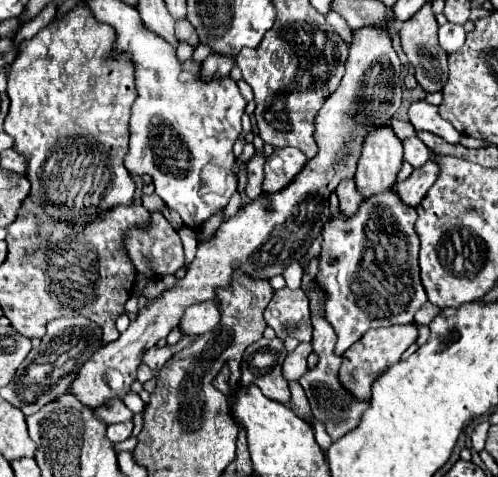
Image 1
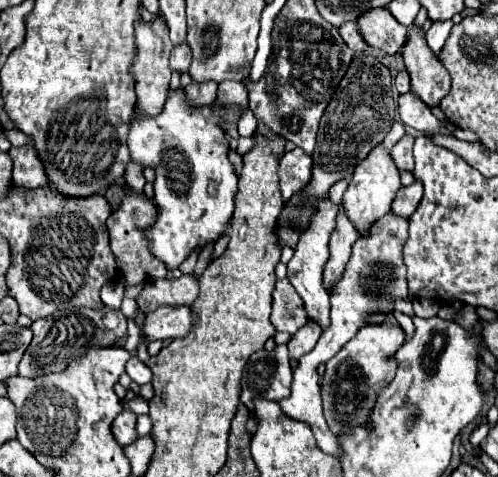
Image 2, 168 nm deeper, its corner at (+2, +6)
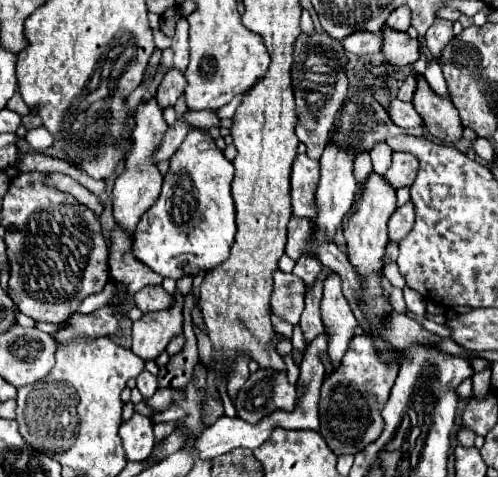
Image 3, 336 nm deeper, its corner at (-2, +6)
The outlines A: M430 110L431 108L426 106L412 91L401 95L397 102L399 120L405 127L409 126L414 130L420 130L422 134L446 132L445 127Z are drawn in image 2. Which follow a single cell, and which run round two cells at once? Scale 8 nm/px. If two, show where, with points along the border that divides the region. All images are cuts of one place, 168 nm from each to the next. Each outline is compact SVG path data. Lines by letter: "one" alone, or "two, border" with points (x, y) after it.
A: one

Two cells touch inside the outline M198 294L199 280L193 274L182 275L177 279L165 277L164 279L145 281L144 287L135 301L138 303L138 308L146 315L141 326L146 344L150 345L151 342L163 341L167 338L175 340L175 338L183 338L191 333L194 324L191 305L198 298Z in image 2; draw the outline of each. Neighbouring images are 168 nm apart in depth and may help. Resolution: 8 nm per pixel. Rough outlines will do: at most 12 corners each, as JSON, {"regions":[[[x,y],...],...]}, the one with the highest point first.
{"regions":[[[187,274],[145,281],[135,301],[149,314],[191,307],[199,280]],[[164,305],[145,315],[147,345],[183,338],[194,324],[191,307]]]}

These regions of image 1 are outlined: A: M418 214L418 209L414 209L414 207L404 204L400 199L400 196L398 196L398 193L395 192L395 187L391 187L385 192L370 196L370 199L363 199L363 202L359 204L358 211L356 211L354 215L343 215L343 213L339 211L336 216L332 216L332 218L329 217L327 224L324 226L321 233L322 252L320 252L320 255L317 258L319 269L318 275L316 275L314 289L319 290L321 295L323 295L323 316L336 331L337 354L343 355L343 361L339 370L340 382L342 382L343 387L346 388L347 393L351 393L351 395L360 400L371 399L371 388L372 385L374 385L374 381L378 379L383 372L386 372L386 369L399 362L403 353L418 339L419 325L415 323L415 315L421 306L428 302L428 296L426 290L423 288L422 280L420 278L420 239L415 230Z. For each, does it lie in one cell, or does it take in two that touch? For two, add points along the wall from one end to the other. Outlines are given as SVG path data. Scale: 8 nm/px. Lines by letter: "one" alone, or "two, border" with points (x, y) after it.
A: two, border (414, 321), (373, 328), (367, 331), (343, 355)

